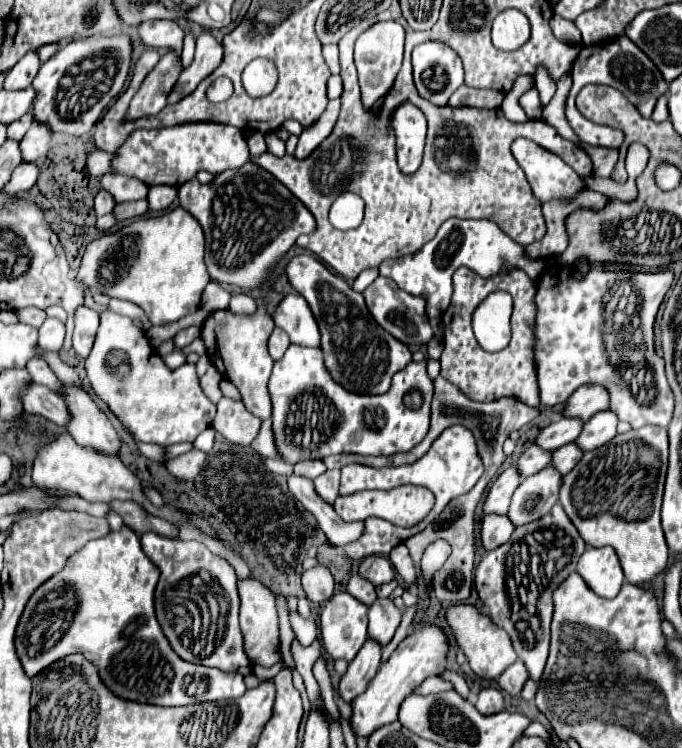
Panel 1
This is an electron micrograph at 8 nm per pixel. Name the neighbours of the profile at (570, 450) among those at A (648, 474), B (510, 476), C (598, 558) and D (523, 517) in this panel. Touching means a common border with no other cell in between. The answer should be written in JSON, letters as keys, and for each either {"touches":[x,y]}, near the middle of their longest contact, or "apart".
{"A":{"touches":[576,465]},"B":"apart","C":"apart","D":{"touches":[557,469]}}

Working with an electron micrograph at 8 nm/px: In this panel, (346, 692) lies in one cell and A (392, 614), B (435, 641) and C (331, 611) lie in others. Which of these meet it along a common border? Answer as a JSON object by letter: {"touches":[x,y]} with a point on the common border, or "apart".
{"A":{"touches":[375,642]},"B":{"touches":[369,683]},"C":{"touches":[359,650]}}

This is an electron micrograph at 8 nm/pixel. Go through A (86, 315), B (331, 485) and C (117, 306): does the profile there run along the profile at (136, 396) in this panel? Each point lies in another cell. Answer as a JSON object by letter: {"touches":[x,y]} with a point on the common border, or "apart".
{"A":{"touches":[95,337]},"B":"apart","C":{"touches":[121,315]}}

